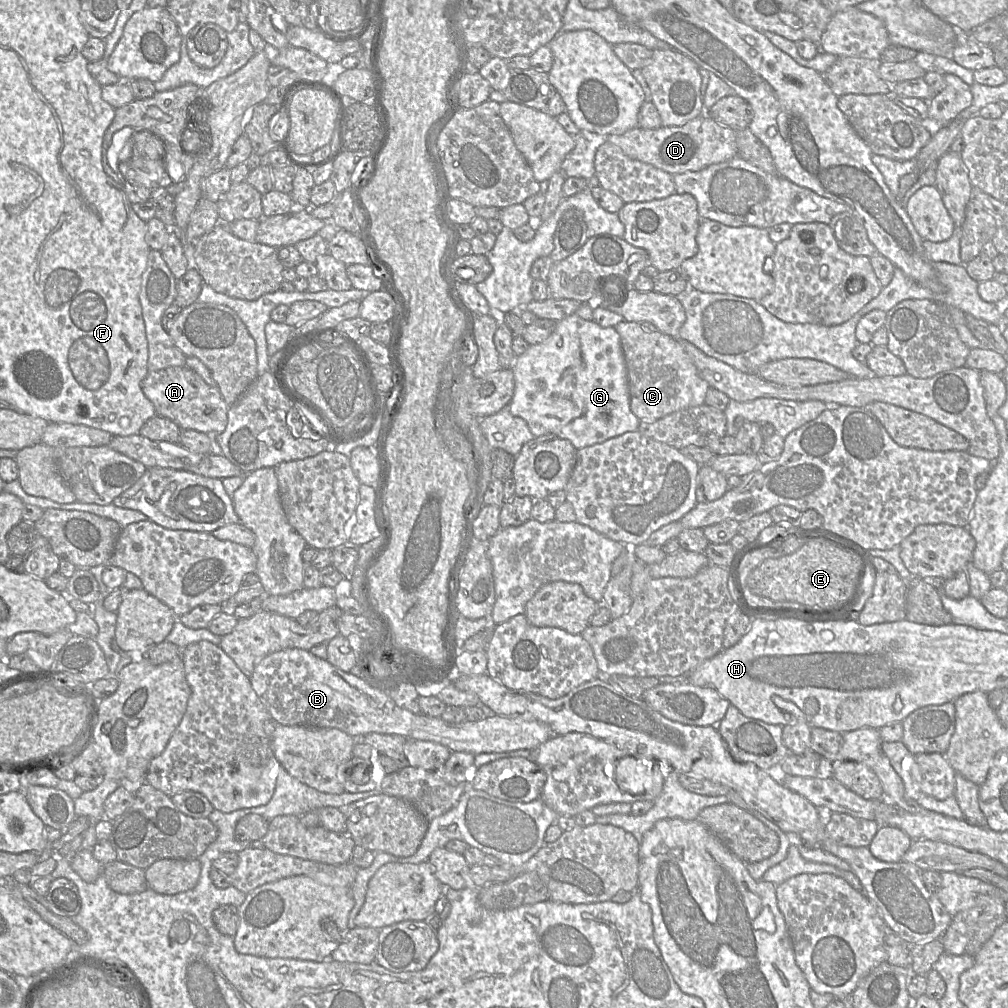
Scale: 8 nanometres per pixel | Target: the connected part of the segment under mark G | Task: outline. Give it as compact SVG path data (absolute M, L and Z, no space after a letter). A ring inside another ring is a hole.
M575 313L571 314L557 322L553 333L543 342L529 345L528 349L521 355L517 356L513 365L514 374L514 393L508 404L512 415L524 419L535 437L545 434L554 434L559 438L569 440L576 449L602 443L609 438L622 435L626 432L637 431L640 420L631 412L630 397L628 389L628 376L625 364L625 358L621 347L620 336L616 329L612 327L601 327L594 320L588 321L580 318Z

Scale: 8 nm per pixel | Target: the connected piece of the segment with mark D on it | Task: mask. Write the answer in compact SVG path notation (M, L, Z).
M706 113L687 122L682 126L664 127L657 129L643 129L639 126L621 134L609 135L607 140L618 146L624 154L632 159L651 164L672 175L683 172L699 171L709 165L728 161L738 154L736 131L718 124Z

